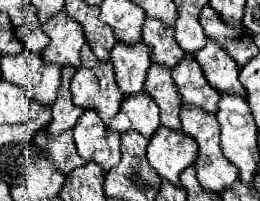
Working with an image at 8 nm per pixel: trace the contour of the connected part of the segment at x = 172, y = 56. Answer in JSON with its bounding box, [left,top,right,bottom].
[143,18,187,68]

